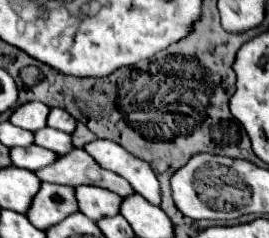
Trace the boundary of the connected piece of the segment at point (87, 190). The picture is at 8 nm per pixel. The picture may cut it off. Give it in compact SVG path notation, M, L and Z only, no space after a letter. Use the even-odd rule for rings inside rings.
M81 185L75 189L75 197L77 197L79 211L93 221L99 221L103 217L113 217L119 213L121 197L117 197L111 191L93 185Z

